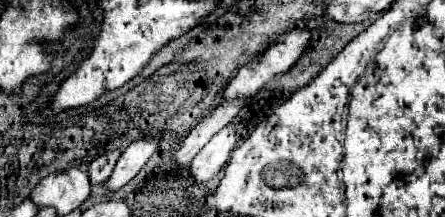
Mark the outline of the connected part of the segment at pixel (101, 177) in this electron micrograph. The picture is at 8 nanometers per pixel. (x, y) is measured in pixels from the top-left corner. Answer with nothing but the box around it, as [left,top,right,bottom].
[88,150,120,184]

